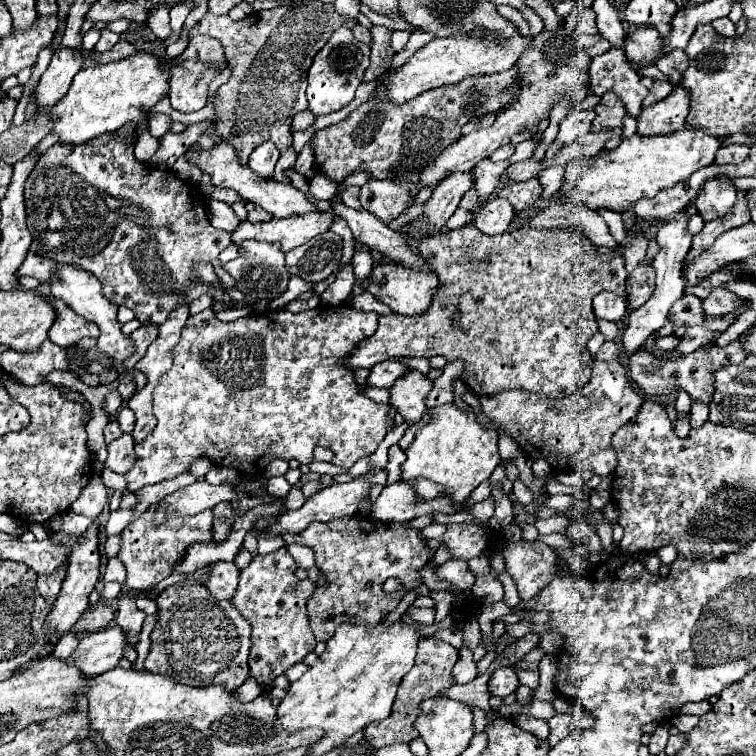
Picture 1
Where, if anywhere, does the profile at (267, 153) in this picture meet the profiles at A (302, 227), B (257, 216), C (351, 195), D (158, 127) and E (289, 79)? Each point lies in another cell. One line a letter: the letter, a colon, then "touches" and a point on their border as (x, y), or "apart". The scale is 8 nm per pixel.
A: apart
B: apart
C: apart
D: apart
E: touches (260, 144)

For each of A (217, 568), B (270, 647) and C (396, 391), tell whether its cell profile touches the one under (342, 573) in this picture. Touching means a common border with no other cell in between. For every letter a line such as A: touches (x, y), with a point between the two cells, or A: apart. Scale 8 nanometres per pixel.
A: apart
B: touches (307, 615)
C: apart

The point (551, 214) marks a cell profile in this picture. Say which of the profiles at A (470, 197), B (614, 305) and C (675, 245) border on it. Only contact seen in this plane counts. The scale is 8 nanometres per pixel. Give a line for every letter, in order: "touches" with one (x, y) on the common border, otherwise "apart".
A: apart
B: apart
C: apart

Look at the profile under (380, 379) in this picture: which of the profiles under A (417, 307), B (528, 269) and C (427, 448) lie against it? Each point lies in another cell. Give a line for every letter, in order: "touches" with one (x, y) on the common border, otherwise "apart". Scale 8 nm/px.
A: apart
B: touches (381, 361)
C: apart

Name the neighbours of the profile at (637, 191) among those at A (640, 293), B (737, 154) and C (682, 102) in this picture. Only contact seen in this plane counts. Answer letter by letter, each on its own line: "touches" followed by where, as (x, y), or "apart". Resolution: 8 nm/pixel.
A: apart
B: touches (715, 153)
C: touches (660, 134)

